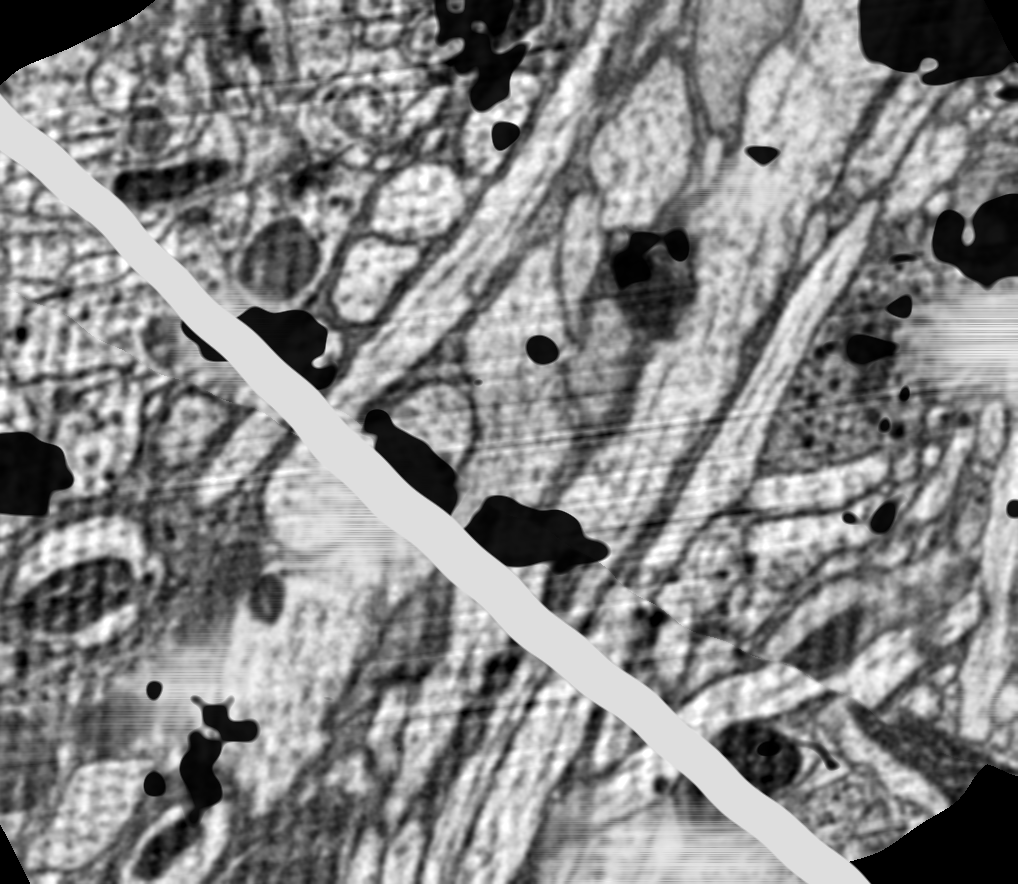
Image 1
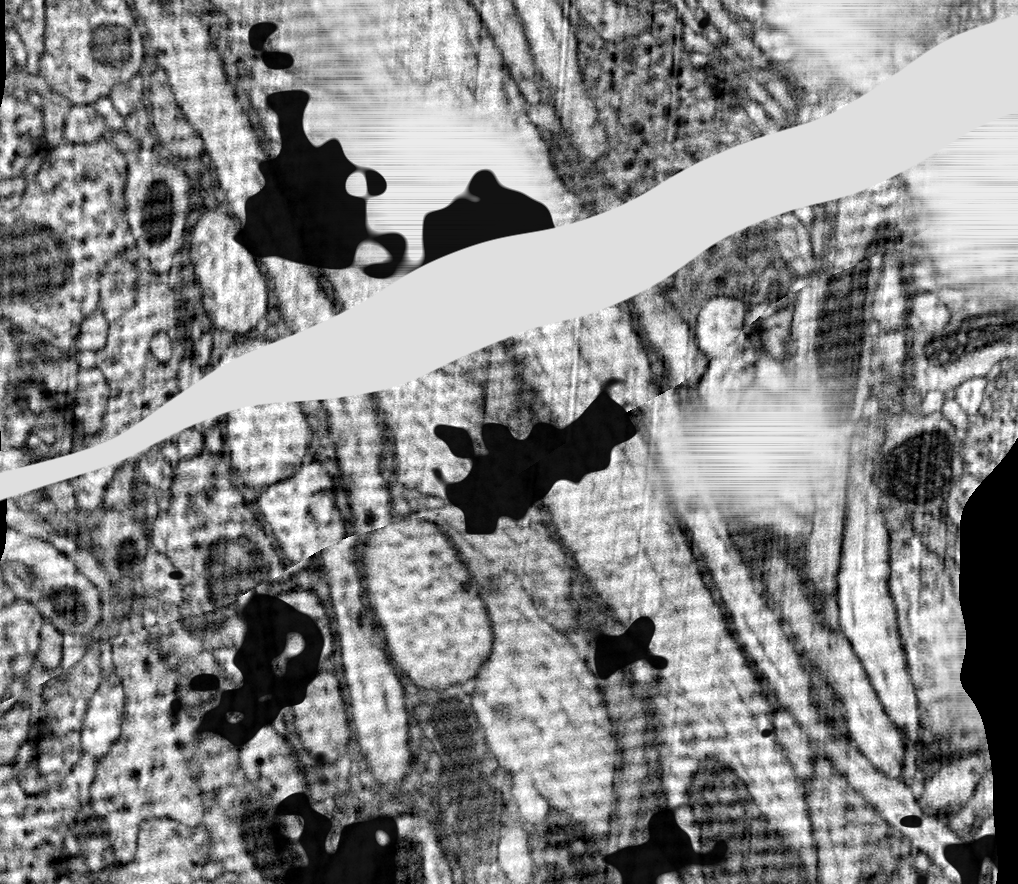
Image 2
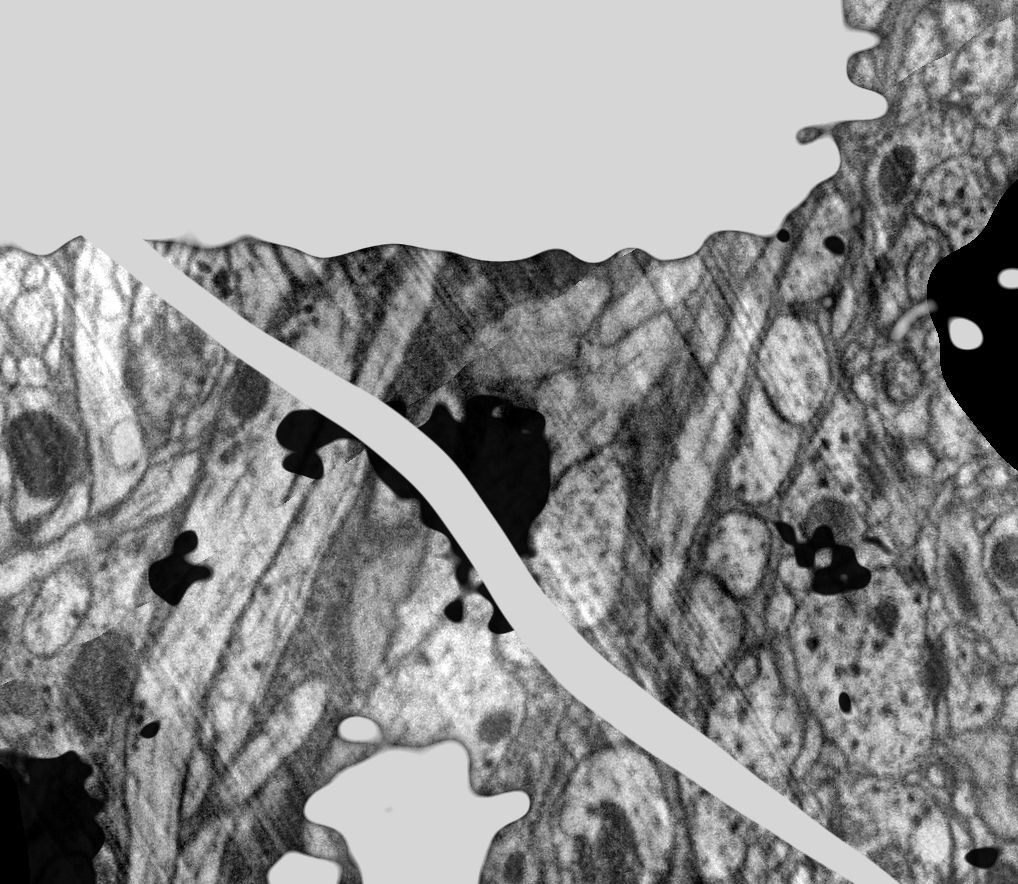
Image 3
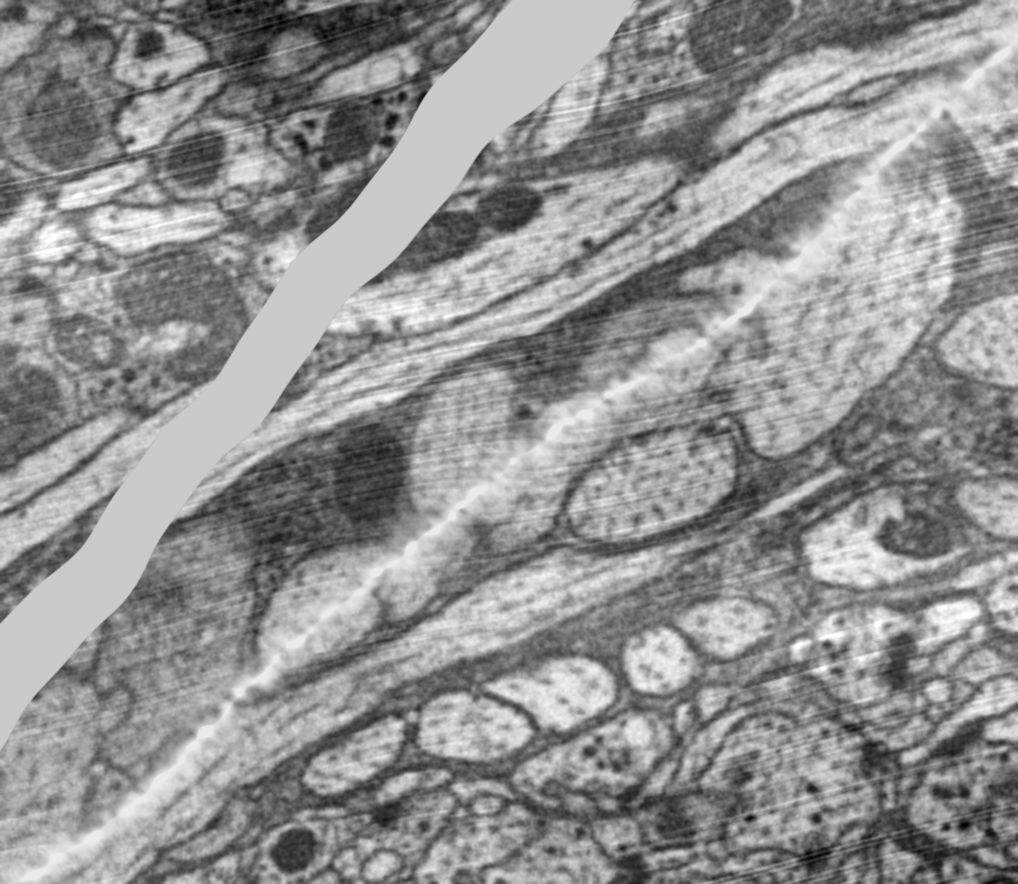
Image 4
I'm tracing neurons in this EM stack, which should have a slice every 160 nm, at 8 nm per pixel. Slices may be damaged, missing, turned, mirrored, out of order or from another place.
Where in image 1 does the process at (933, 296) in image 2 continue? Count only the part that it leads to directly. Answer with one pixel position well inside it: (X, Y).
(922, 699)

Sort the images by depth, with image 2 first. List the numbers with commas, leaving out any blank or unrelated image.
2, 1, 3, 4

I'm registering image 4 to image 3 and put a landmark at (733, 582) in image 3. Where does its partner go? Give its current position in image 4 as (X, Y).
(706, 655)

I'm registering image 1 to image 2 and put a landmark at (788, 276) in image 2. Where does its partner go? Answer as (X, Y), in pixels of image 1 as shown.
(845, 529)

